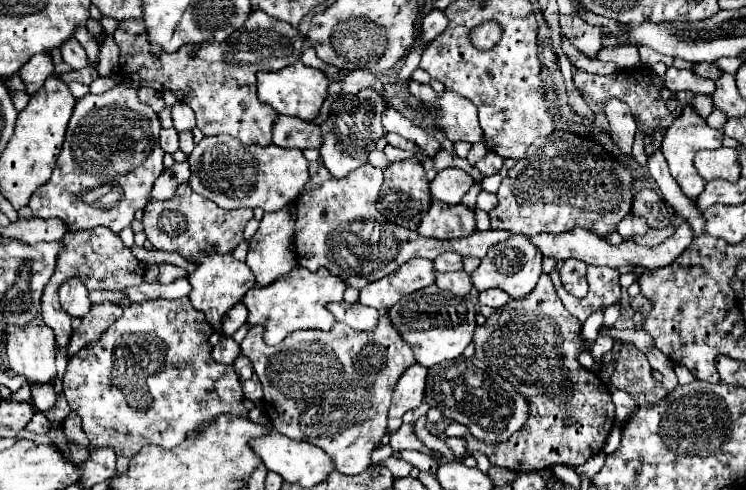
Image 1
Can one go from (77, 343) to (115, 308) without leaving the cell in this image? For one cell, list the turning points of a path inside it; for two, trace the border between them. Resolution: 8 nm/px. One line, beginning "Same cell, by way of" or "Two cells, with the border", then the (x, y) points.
Same cell, by way of (94, 324)

